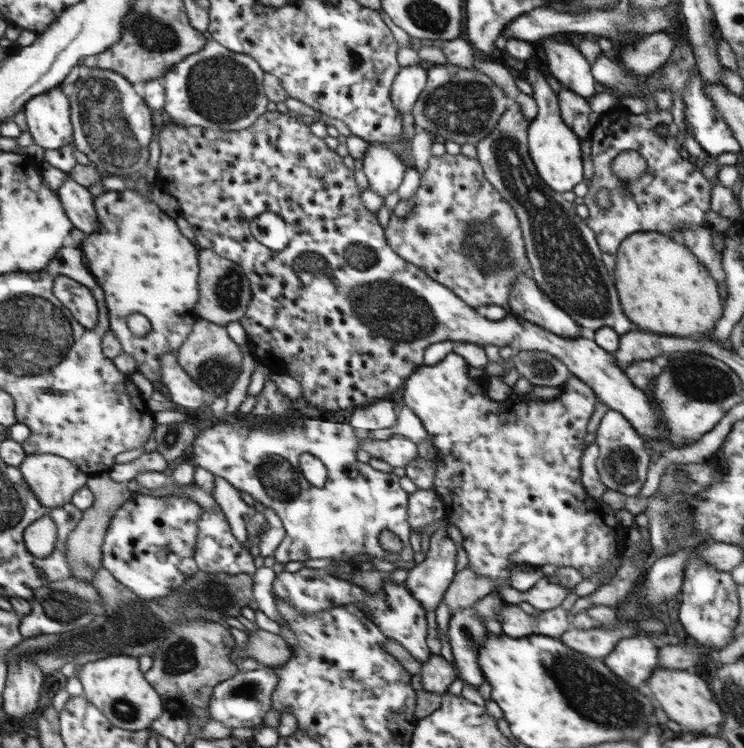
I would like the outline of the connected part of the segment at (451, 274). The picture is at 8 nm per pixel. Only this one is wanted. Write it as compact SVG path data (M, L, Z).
M462 153L433 156L428 161L418 191L410 199L400 200L392 210L386 237L404 259L422 267L432 279L450 288L464 303L475 309L492 305L505 308L511 301L520 274L532 275L527 241L523 238L522 224L515 213L515 207L492 186L483 173L479 159L470 159Z

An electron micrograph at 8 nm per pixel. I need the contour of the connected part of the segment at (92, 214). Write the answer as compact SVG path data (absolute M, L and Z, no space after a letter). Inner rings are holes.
M69 176L68 182L58 191L70 218L78 229L88 235L101 229L102 221L96 208L97 198L89 187Z

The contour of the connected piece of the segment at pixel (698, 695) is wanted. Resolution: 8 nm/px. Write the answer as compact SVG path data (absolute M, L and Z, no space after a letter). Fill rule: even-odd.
M656 668L648 679L648 686L652 688L652 692L654 692L656 700L660 702L662 710L666 712L666 716L692 732L702 732L710 726L718 726L722 722L719 701L712 696L710 690L706 690L706 682L696 674L690 674L685 670Z

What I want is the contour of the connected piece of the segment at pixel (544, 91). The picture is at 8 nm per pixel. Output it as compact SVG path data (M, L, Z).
M530 68L525 71L526 81L534 90L534 100L538 105L538 114L531 120L528 130L531 158L537 167L538 174L550 190L563 193L572 190L578 182L582 182L582 155L580 154L580 141L572 129L564 124L559 109L559 98L552 91L545 76L539 69Z

